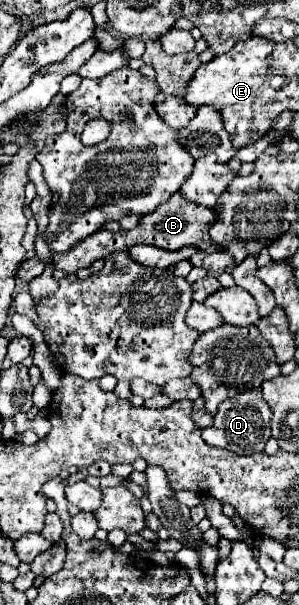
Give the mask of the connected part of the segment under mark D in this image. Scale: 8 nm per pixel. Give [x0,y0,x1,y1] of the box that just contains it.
[201,389,271,455]

